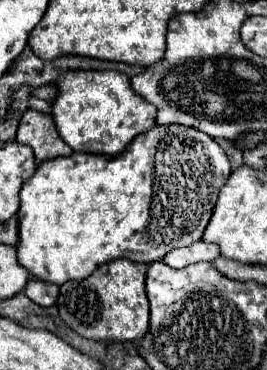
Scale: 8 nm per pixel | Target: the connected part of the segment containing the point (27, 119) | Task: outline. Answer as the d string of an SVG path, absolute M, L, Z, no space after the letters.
M27 110L27 114L23 114L17 130L17 142L31 146L39 164L73 152L71 146L67 146L57 134L53 116L45 118L45 114L37 110Z

